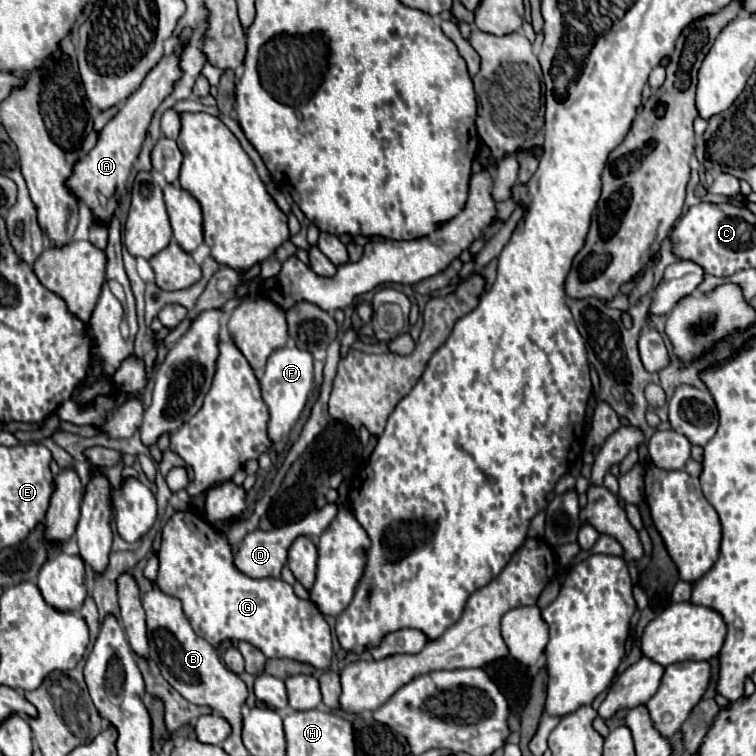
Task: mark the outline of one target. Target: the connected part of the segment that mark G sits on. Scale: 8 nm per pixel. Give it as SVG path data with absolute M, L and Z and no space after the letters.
M176 512L162 532L162 546L158 550L160 570L156 578L156 586L178 598L182 602L184 614L192 624L194 632L208 640L212 646L218 646L222 640L246 640L256 646L266 658L290 658L296 662L304 662L314 666L316 670L330 668L332 662L332 634L324 616L318 612L316 604L310 600L302 600L294 594L292 586L280 578L262 578L254 580L244 576L234 568L234 556L230 544L224 536L220 536L206 520L196 516L194 512Z

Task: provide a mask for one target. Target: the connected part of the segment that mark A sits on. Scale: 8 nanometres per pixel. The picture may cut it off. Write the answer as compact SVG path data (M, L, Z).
M180 40L176 50L168 58L162 58L148 72L148 76L142 82L142 86L120 106L116 116L112 116L112 120L108 120L108 124L98 132L96 146L82 160L78 160L78 164L74 164L72 176L66 180L66 188L70 190L70 194L74 194L80 200L80 204L84 202L88 206L88 210L90 210L90 194L100 192L100 194L104 194L108 198L108 206L100 214L92 214L94 220L98 220L104 226L110 224L110 218L112 218L114 210L120 206L122 190L126 188L126 180L128 180L128 174L132 170L132 164L136 162L136 158L140 154L140 146L144 142L146 128L148 128L148 124L152 120L154 110L172 92L172 84L182 76L182 72L178 68L182 46L184 46L184 40Z

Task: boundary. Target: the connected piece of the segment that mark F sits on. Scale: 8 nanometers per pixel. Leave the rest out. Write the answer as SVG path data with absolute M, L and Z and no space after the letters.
M278 348L270 354L266 362L266 372L260 380L262 386L262 398L270 408L270 422L268 422L268 438L276 444L280 442L290 428L296 424L302 408L306 406L308 394L314 386L314 374L312 374L312 354L300 348Z

